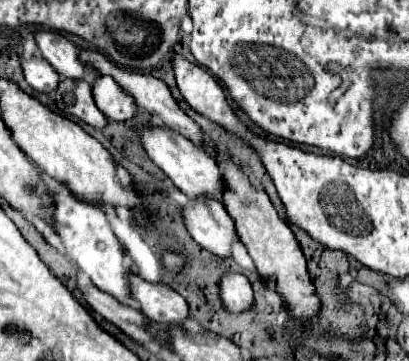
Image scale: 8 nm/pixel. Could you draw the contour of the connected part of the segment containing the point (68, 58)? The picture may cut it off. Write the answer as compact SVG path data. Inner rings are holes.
M36 31L34 39L42 57L58 71L60 77L86 81L94 81L96 77L100 77L88 65L82 65L78 61L76 45L72 45L64 35L56 31Z

